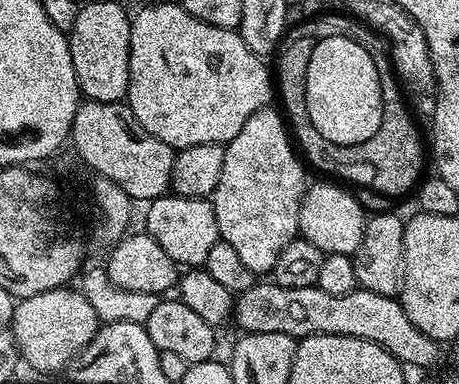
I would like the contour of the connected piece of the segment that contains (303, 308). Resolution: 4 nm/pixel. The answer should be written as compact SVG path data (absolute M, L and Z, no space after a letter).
M255 282L246 292L237 293L234 301L233 323L242 327L243 333L259 332L260 334L288 334L295 338L303 336L351 336L379 344L388 354L392 354L399 364L414 368L430 368L438 360L439 341L428 338L428 334L420 334L416 326L404 314L401 299L384 294L372 294L368 290L357 287L348 294L324 294L316 286L310 288L288 289L275 282Z

